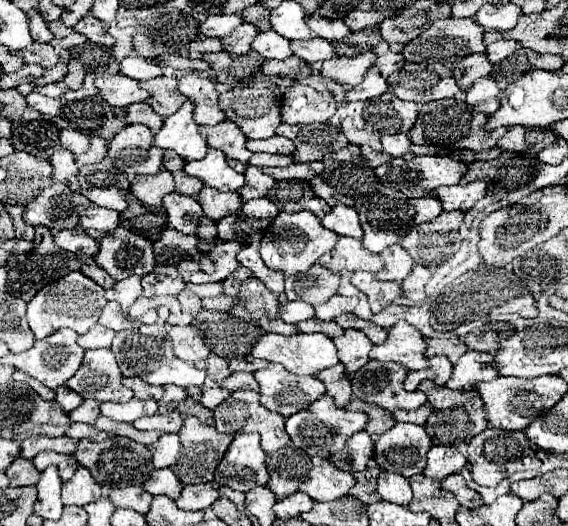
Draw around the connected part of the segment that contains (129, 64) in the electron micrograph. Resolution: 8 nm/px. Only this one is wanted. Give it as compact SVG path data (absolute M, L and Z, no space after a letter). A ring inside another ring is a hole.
M128 56L120 64L120 72L134 78L134 80L150 80L162 76L162 66L154 60L146 60L142 56Z

